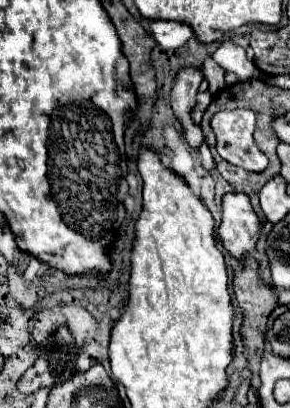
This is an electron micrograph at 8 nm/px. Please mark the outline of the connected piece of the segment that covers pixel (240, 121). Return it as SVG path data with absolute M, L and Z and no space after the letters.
M219 110L211 118L211 128L217 138L217 152L229 164L245 170L265 170L267 156L255 146L255 112L251 110Z

